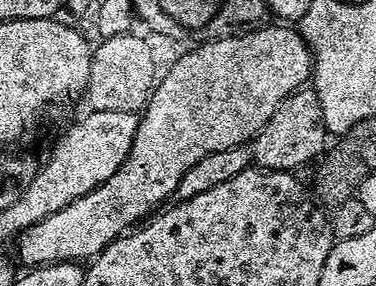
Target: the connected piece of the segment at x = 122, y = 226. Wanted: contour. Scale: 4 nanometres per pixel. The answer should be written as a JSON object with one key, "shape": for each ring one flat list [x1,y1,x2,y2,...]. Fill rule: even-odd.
{"shape":[[267,23,261,29,256,29,248,34,241,34,239,37,232,38,216,38,214,40,203,40,203,45,195,47,191,53,186,53,183,57,178,57,170,65,170,70,166,74,161,74,160,80,155,84,154,92,146,101,146,108,141,110,138,118,138,126,136,127,136,135,132,139,132,147,128,151,128,155,124,159,124,163,120,163,118,170,114,172,110,178,104,183,100,183,92,191,88,191,84,195,80,195,72,203,68,203,68,207,60,207,60,211,56,211,52,215,48,215,40,223,36,223,32,227,25,229,23,233,18,234,16,238,16,246,18,245,17,260,23,261,23,266,37,267,40,265,50,265,54,261,77,261,79,263,89,262,98,256,100,251,104,251,104,247,108,247,108,243,112,243,118,237,123,236,131,227,137,226,143,219,151,216,153,205,161,206,165,197,168,199,174,197,176,187,180,183,180,179,184,175,184,171,188,171,188,167,192,167,192,163,196,163,196,159,204,159,204,155,212,155,212,151,224,151,224,147,236,147,237,145,245,145,260,131,260,127,264,127,264,123,268,123,268,119,272,119,272,115,280,107,280,103,284,99,288,99,288,95,292,95,297,89,303,88,311,80,312,77,312,54,310,46,306,44,297,28,291,27,286,23]]}

